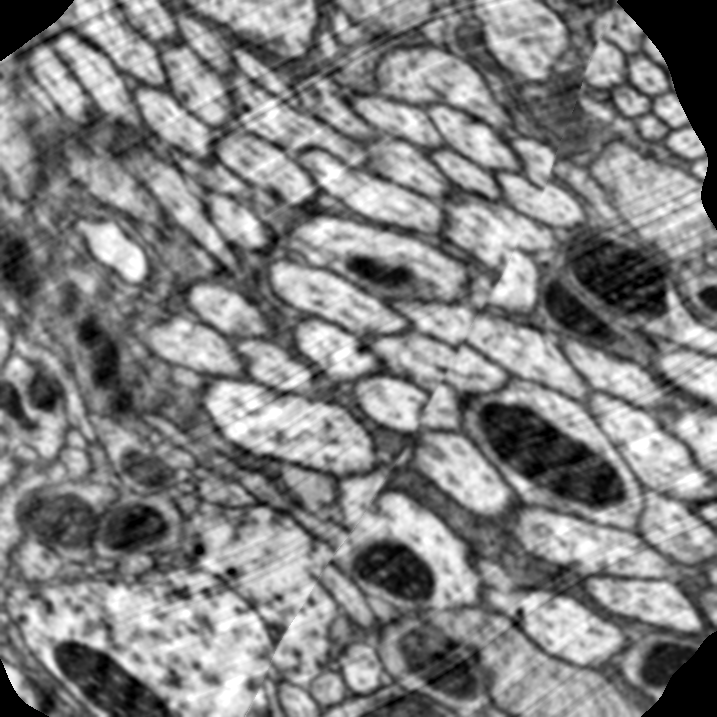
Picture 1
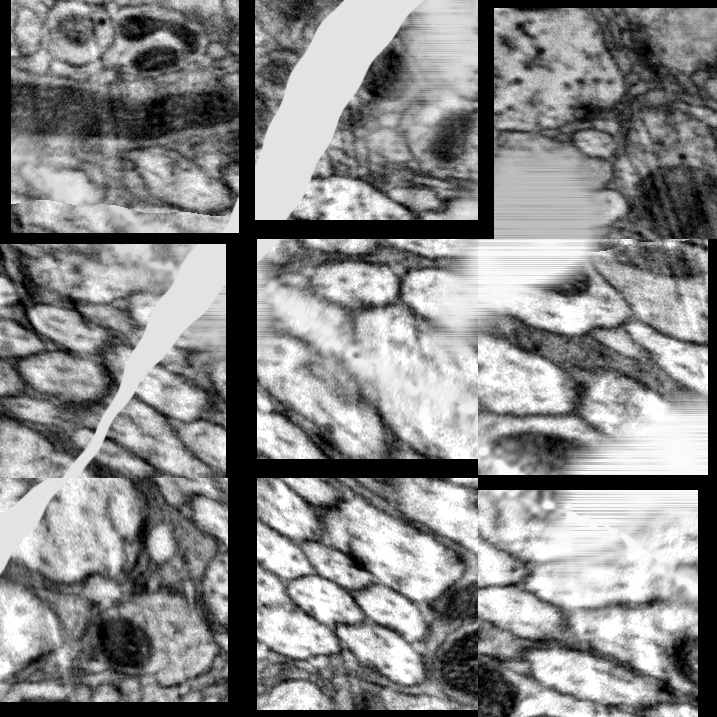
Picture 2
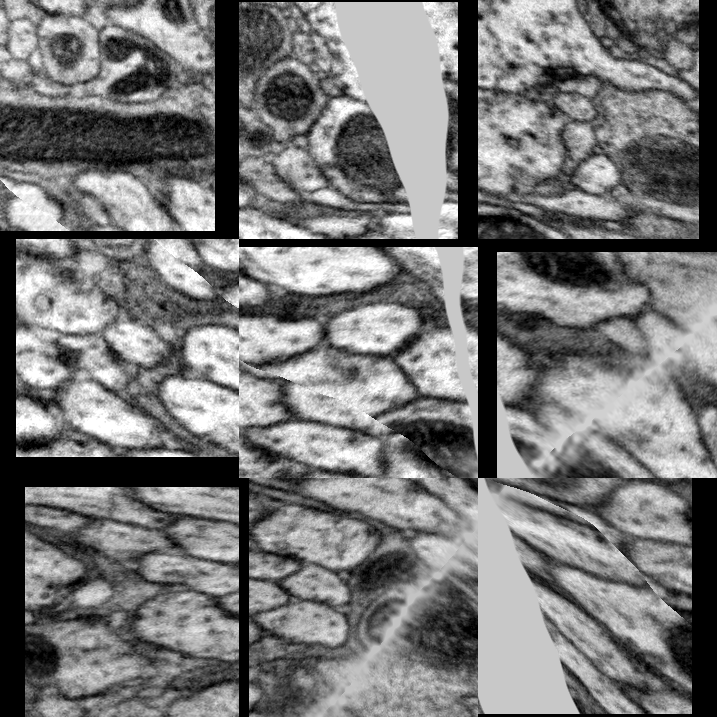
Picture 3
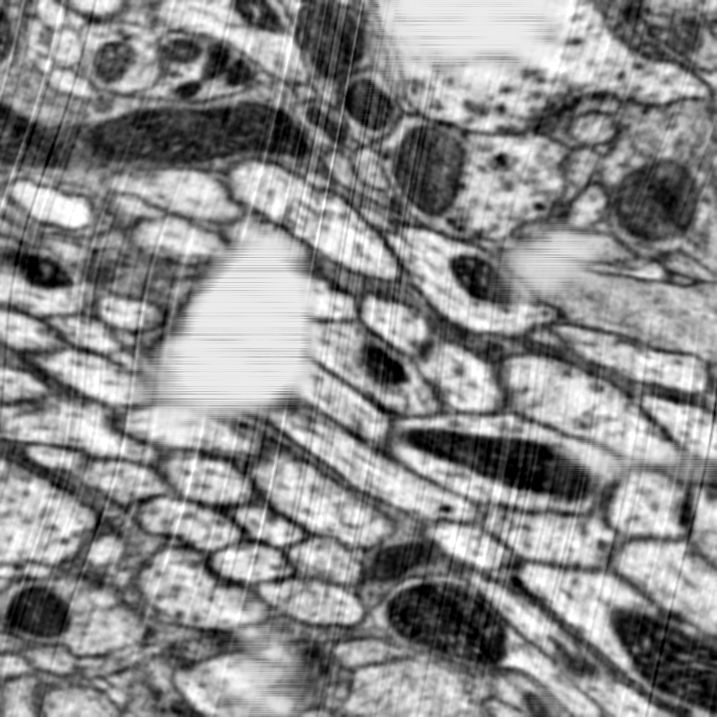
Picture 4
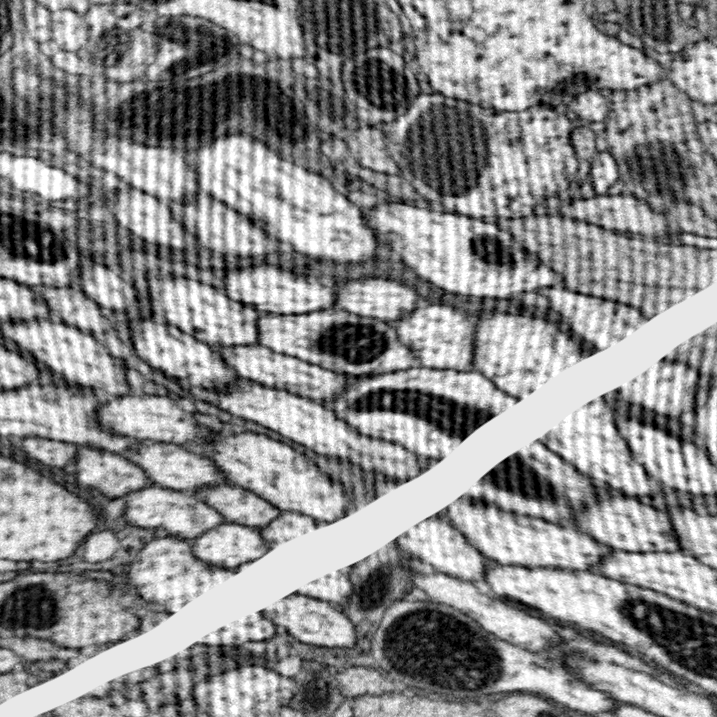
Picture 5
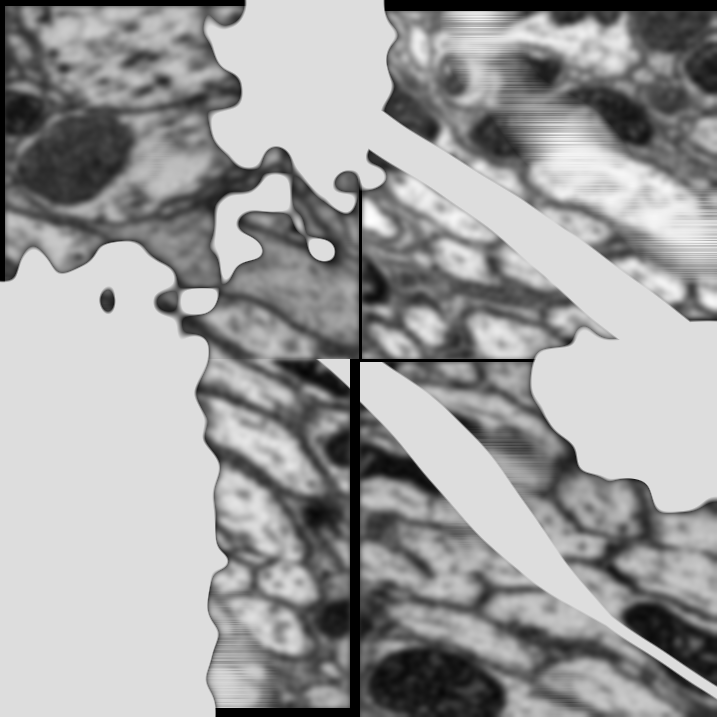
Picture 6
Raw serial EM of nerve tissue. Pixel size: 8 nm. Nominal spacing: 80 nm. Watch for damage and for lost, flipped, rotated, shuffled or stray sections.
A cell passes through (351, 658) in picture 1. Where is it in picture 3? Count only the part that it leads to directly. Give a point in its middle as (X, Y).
(599, 173)

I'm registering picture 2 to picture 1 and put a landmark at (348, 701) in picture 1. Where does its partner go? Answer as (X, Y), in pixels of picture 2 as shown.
(612, 180)

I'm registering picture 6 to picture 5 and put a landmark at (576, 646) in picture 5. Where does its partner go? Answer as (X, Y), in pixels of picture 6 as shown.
(582, 665)

